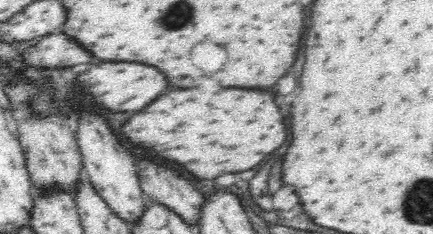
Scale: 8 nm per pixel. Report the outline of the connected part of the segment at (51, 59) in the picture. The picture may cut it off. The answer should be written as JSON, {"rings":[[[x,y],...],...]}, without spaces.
{"rings":[[[57,33],[42,36],[35,40],[35,45],[29,47],[23,60],[34,67],[56,66],[73,67],[81,63],[103,63],[103,59],[97,59],[89,49],[85,49],[77,39]]]}

